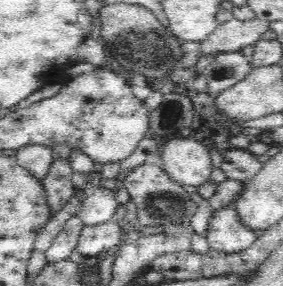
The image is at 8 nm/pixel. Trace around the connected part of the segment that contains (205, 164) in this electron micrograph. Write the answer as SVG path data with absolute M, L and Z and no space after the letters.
M172 138L164 142L160 157L164 170L173 181L199 187L209 182L212 157L210 149L195 138Z

